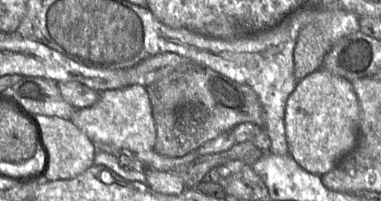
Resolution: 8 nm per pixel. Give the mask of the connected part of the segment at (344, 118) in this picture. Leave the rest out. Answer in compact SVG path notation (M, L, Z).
M319 68L298 82L285 108L288 153L305 171L322 176L356 146L360 107L351 82Z

